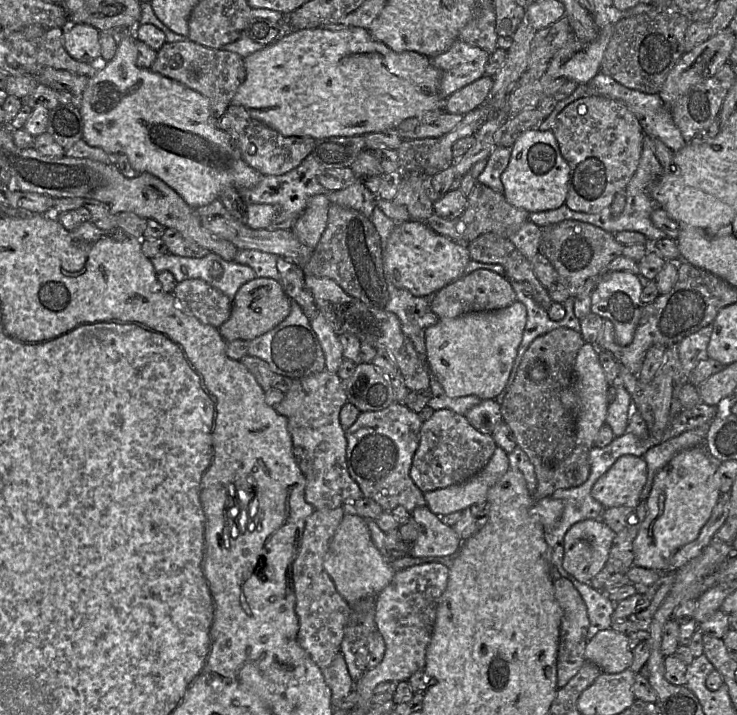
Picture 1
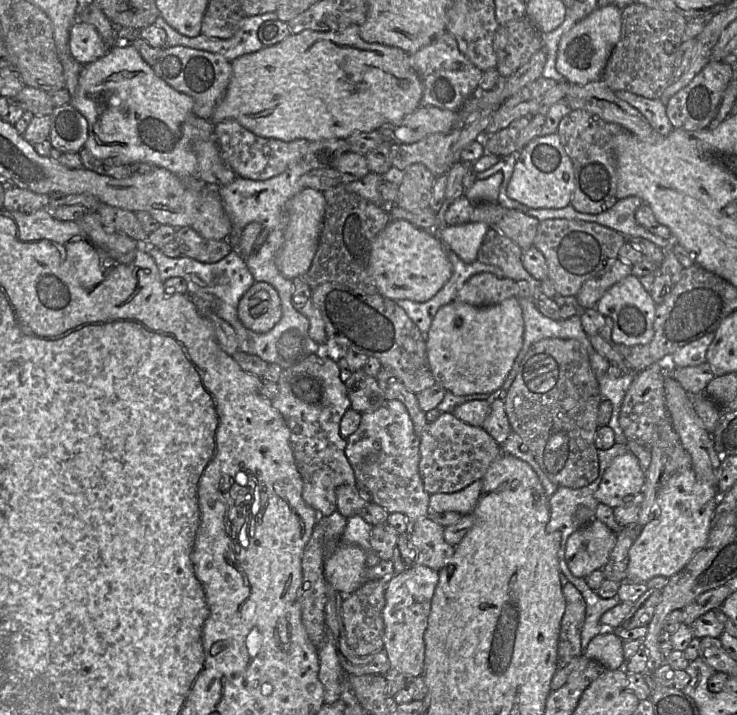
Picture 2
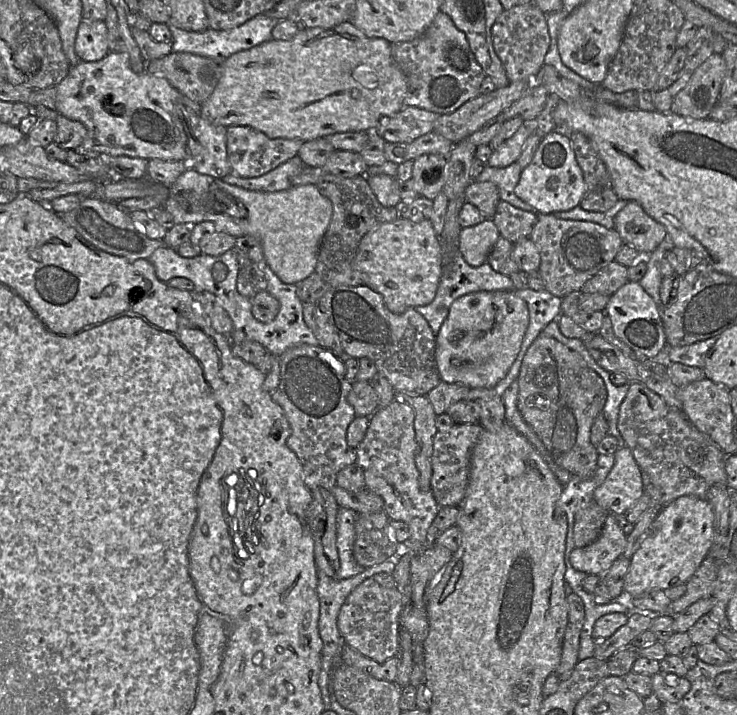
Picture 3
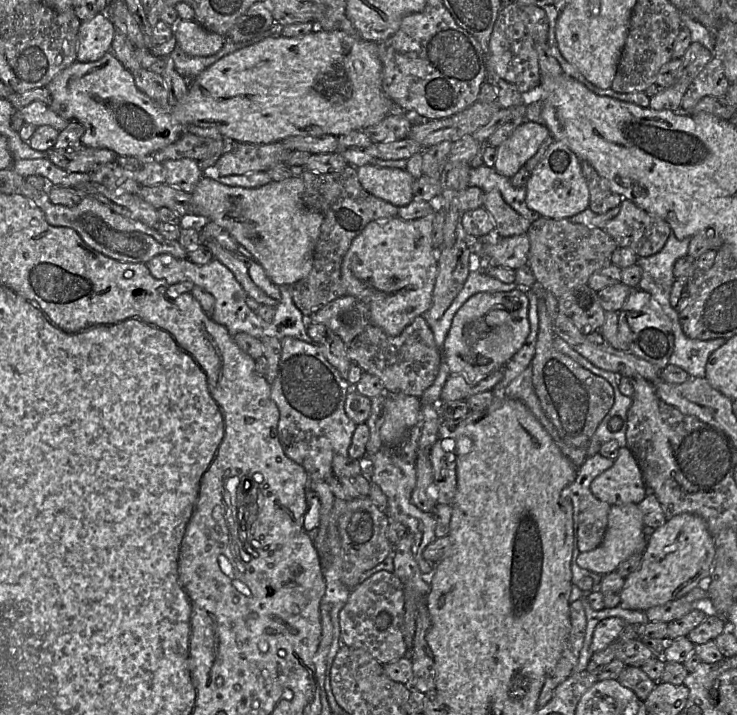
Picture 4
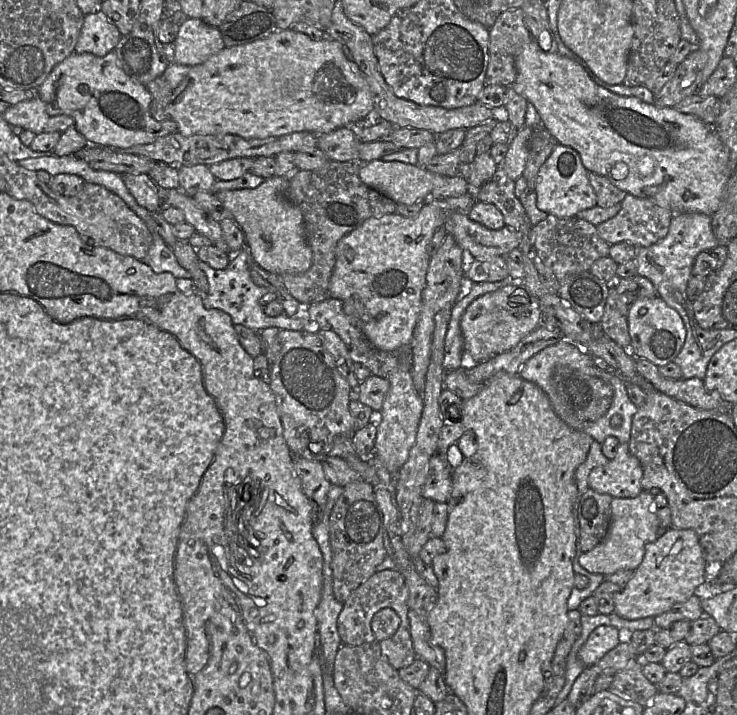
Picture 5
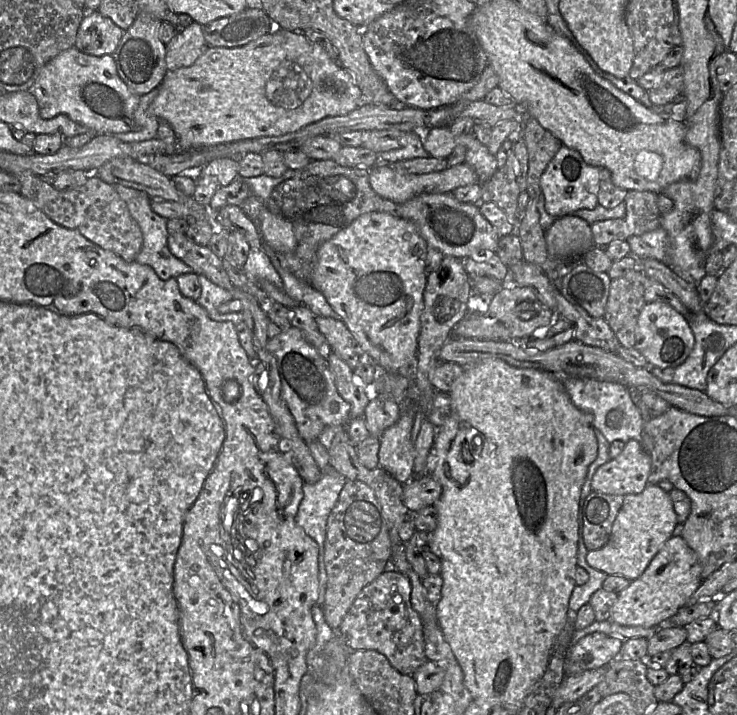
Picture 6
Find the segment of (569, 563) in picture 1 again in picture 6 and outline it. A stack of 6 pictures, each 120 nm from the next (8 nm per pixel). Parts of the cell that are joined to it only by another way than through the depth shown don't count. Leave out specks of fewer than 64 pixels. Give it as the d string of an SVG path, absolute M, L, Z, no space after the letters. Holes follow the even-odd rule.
M658 484L648 485L641 493L624 496L608 542L600 549L588 551L586 561L596 570L633 581L643 574L662 545L673 536L677 524L669 493Z

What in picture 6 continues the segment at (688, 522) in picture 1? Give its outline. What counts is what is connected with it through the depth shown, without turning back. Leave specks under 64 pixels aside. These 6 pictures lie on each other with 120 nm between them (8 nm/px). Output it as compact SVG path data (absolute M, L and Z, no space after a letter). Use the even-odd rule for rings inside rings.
M682 536L669 538L643 574L618 593L610 620L623 626L658 627L683 607L702 583L702 566Z

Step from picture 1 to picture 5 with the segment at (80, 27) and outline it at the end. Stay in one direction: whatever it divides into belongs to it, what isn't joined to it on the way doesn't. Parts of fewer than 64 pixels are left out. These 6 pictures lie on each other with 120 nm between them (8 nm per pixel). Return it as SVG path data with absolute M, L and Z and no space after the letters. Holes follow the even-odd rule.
M100 9L84 16L75 52L103 57L116 48L121 34L115 24Z

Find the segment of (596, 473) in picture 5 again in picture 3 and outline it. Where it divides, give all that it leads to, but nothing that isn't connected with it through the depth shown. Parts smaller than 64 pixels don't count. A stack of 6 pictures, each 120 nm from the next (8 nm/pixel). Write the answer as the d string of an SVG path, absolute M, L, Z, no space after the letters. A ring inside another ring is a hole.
M627 446L618 448L614 457L612 469L594 491L594 500L609 513L624 515L644 494L646 479Z

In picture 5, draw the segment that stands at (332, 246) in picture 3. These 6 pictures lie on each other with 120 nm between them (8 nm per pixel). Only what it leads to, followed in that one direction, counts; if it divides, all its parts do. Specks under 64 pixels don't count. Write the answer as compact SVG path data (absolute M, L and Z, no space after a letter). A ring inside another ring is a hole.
M329 161L316 170L300 170L284 192L285 197L302 211L307 242L313 252L312 265L306 272L281 275L287 291L304 307L330 298L329 282L339 240L370 217L396 212L397 203L361 181L361 165L360 161Z

